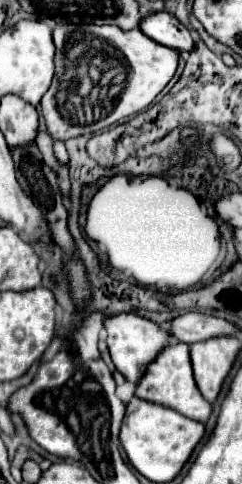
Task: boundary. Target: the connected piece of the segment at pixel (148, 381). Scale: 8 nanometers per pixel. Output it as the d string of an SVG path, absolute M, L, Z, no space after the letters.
M176 343L176 345L166 347L158 355L158 359L148 365L148 371L144 373L142 381L136 387L136 395L144 401L150 401L150 403L156 403L162 407L170 407L170 409L182 413L184 417L190 417L200 423L206 423L212 415L212 405L202 397L202 393L198 393L192 365L190 365L190 347L186 343Z

